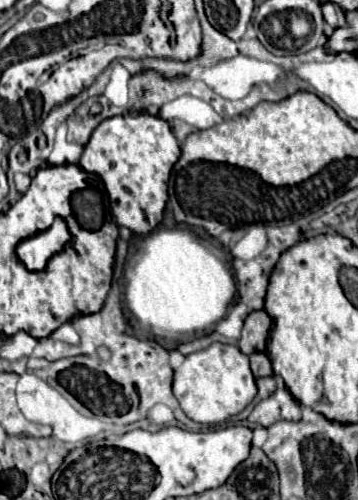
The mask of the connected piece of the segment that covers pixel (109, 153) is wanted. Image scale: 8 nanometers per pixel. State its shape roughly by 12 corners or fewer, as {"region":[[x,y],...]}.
{"region":[[148,111],[104,119],[80,157],[116,223],[162,221],[180,145]]}

